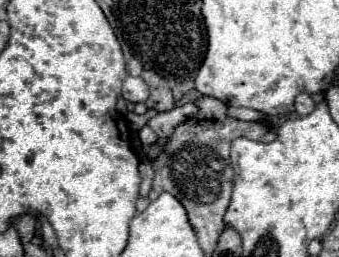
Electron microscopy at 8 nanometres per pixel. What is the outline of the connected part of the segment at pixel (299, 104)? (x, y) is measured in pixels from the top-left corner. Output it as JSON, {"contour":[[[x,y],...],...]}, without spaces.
{"contour":[[[299,93],[295,97],[295,111],[297,111],[297,115],[309,115],[313,109],[315,109],[315,101],[311,99],[311,95]]]}

